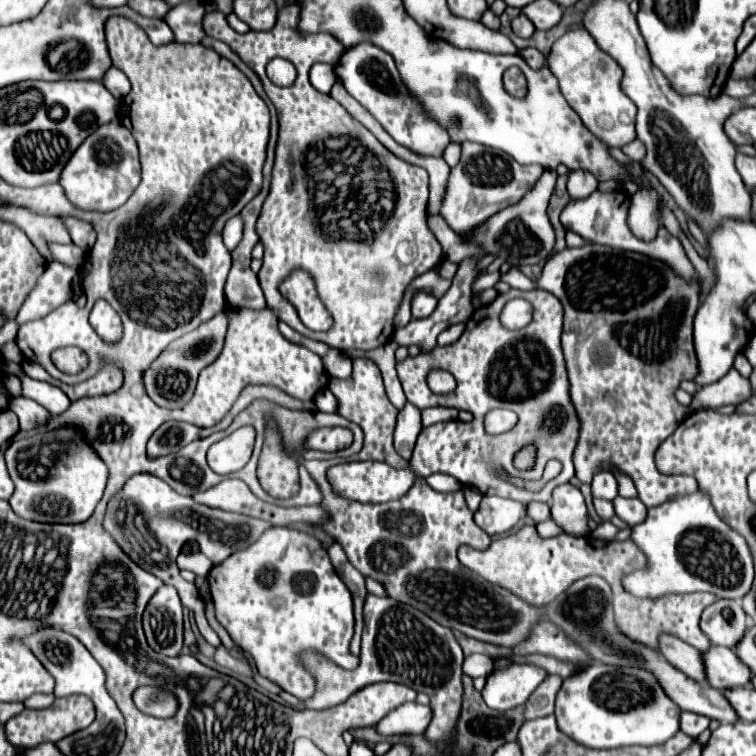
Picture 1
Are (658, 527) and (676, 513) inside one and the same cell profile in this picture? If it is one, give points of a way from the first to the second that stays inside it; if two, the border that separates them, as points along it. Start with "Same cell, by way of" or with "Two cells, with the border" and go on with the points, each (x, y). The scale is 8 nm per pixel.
Same cell, by way of (667, 523)

